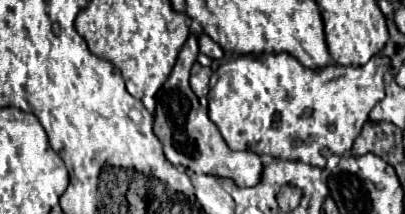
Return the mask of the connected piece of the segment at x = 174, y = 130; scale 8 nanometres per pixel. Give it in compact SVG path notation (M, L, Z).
M197 34L189 36L187 42L183 44L177 62L165 80L163 88L157 92L157 108L155 108L155 122L153 122L153 132L163 144L165 158L175 164L175 166L185 166L197 174L211 174L211 176L221 176L221 178L231 178L235 180L237 186L255 186L261 180L263 164L255 152L243 150L235 152L229 150L225 144L221 132L213 122L197 122L197 112L199 112L199 100L189 88L189 70L193 62L197 60L199 54L199 44L197 44Z

